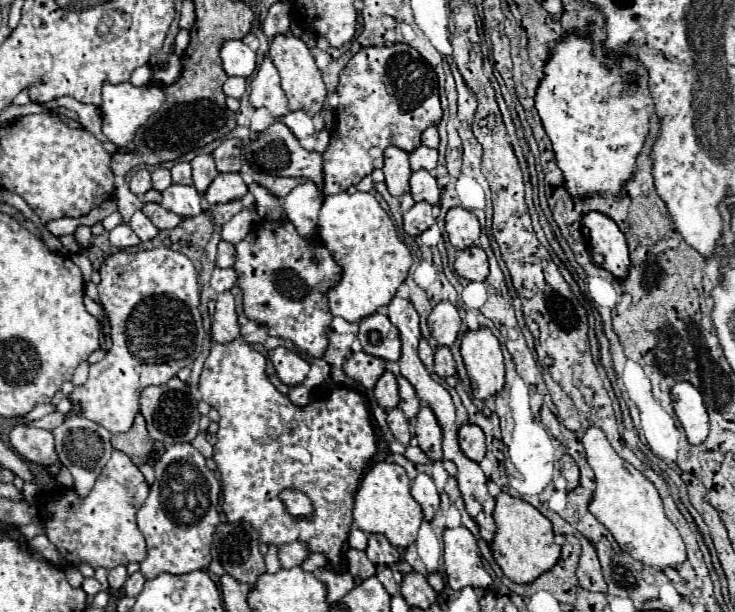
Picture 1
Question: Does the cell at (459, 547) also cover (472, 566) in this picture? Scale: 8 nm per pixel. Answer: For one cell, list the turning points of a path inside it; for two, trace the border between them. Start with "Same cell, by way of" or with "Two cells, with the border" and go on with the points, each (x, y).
Same cell, by way of (464, 557)

